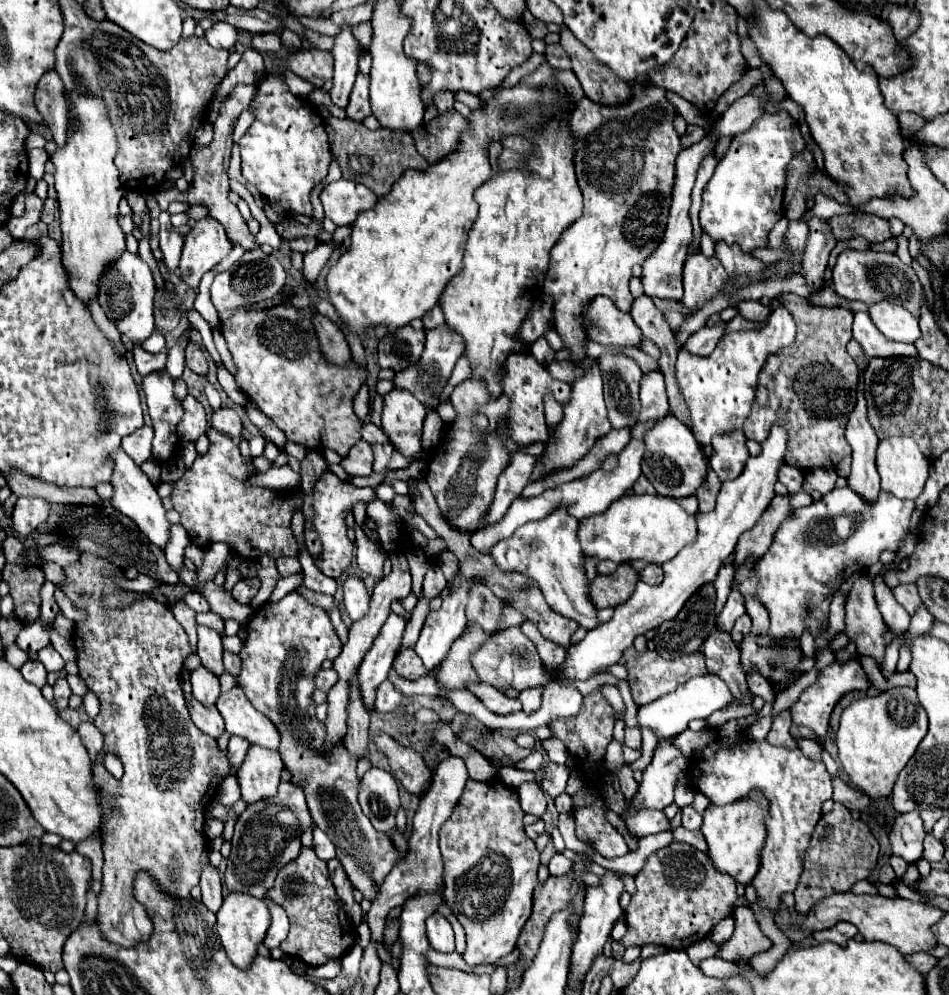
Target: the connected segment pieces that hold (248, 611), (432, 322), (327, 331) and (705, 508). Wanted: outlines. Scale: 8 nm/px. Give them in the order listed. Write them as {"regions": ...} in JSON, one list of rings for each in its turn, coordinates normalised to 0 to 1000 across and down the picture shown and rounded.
{"regions":[[[[226,584],[213,586],[213,598],[219,602],[226,616],[230,616],[234,622],[247,622],[253,628],[261,628],[268,612],[261,608],[253,608],[244,602],[242,596],[236,594],[236,590],[228,590]]],[[[459,307],[455,313],[451,313],[447,319],[445,319],[445,325],[447,325],[447,331],[457,331],[457,329],[464,329],[468,327],[468,317],[464,313],[464,309]]],[[[339,317],[331,319],[331,329],[333,329],[337,349],[339,349],[339,357],[354,367],[367,365],[369,351],[360,333],[346,319],[339,319]]],[[[746,467],[746,477],[744,477],[744,481],[740,483],[740,487],[733,491],[733,499],[736,499],[736,506],[738,506],[738,510],[736,510],[738,516],[750,514],[750,510],[754,508],[754,497],[757,497],[757,493],[759,493],[759,481],[757,481],[757,477],[750,473],[750,469]]]]}

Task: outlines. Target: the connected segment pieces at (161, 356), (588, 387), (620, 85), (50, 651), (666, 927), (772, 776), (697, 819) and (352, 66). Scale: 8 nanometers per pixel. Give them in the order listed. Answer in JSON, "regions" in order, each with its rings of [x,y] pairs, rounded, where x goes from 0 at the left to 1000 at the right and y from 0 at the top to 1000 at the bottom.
{"regions":[[[[141,349],[141,363],[143,363],[143,369],[150,379],[160,373],[169,373],[175,367],[175,359],[177,359],[177,351],[169,353],[169,355],[156,355],[150,349]]],[[[624,361],[622,371],[603,385],[601,401],[594,407],[594,421],[586,429],[582,441],[575,445],[575,453],[571,455],[571,459],[567,459],[567,467],[561,475],[561,483],[569,481],[575,473],[605,467],[624,451],[628,441],[639,437],[641,433],[643,433],[643,425],[639,419],[639,407],[636,407],[636,399],[634,399],[634,373],[630,367],[630,361]]],[[[592,27],[590,45],[603,59],[603,71],[609,77],[615,95],[630,106],[655,106],[666,99],[664,83],[658,83],[647,71],[632,63],[601,31]]],[[[55,648],[42,652],[42,654],[40,654],[40,662],[46,666],[46,670],[48,670],[51,676],[55,676],[55,674],[57,674],[57,676],[59,676],[59,674],[65,674],[65,670],[67,670],[67,664],[63,662],[63,656],[59,656]]],[[[710,845],[687,857],[679,873],[670,879],[670,899],[660,914],[662,938],[655,948],[660,952],[689,948],[704,954],[723,954],[742,944],[757,926],[769,920],[776,904],[771,881],[752,875],[744,857],[725,847]]],[[[778,739],[776,745],[750,745],[744,751],[737,755],[737,761],[728,761],[729,769],[727,769],[727,789],[744,799],[748,803],[750,809],[767,809],[780,803],[786,803],[792,795],[801,795],[807,803],[809,803],[809,815],[805,821],[805,831],[807,831],[807,847],[801,855],[801,871],[797,881],[792,883],[792,889],[797,893],[797,910],[813,916],[813,920],[818,920],[818,916],[822,914],[822,902],[830,895],[837,895],[843,883],[843,875],[845,875],[845,867],[847,867],[847,857],[854,849],[854,841],[856,835],[866,819],[866,807],[870,803],[877,801],[877,783],[868,771],[866,765],[856,765],[851,761],[845,759],[843,753],[826,753],[826,751],[813,751],[809,745],[805,747],[795,747],[792,743],[786,743],[784,739]]],[[[725,809],[725,811],[719,813],[719,831],[721,833],[729,833],[729,835],[738,833],[738,827],[740,827],[740,819],[733,817],[729,813],[729,809]]],[[[360,25],[360,33],[354,35],[354,45],[350,49],[352,55],[352,79],[348,97],[354,108],[367,106],[367,95],[371,91],[373,79],[377,75],[377,49],[379,43],[371,37],[369,25]]]]}

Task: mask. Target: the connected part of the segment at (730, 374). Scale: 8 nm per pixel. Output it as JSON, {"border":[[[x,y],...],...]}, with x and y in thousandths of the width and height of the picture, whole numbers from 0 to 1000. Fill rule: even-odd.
{"border":[[[820,309],[811,321],[807,331],[801,335],[790,335],[790,333],[776,333],[776,335],[765,335],[754,351],[744,357],[731,357],[725,351],[714,353],[714,363],[712,363],[712,379],[719,391],[719,397],[725,405],[727,417],[729,417],[729,433],[736,445],[748,447],[750,439],[754,435],[767,435],[771,431],[782,431],[792,405],[795,405],[795,395],[797,395],[797,383],[799,375],[807,363],[807,359],[813,353],[820,353],[822,349],[830,349],[837,345],[839,339],[839,327],[835,317],[830,315],[828,309]]]}

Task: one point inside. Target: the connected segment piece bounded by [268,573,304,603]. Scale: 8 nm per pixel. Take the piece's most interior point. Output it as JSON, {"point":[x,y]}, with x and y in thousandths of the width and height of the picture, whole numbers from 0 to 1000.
{"point":[300,588]}

